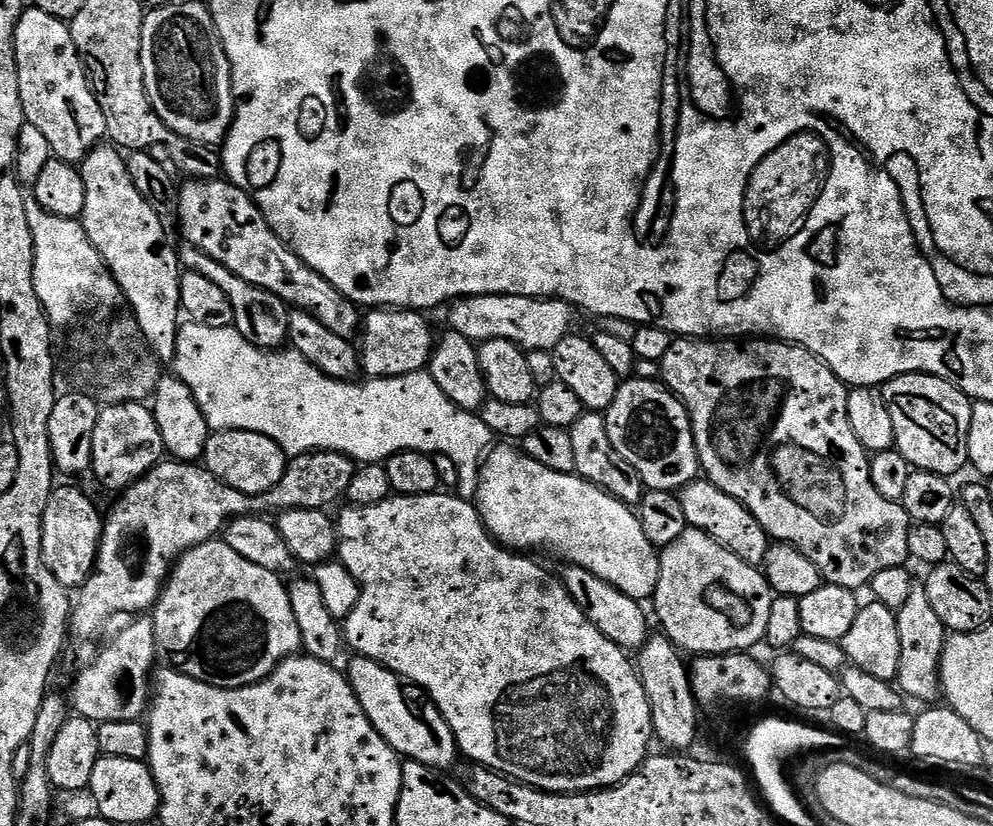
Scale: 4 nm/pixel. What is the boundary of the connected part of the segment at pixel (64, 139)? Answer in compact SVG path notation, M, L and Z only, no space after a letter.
M35 6L25 7L14 30L14 58L18 58L18 94L22 94L25 121L37 128L46 137L46 142L50 142L55 159L79 165L107 137L108 131L106 118L102 118L102 106L98 106L84 64L74 46L71 27L65 21L46 14L46 10Z

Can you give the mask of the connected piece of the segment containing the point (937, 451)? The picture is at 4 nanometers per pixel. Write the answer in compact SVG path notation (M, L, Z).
M911 372L888 381L882 391L894 421L895 451L900 452L913 469L952 478L955 472L969 467L968 435L973 401L961 388L925 372Z

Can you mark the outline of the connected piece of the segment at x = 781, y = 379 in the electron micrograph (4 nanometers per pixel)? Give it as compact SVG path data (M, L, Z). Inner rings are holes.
M676 338L673 339L670 350L666 350L666 358L660 361L660 371L663 383L668 391L673 392L692 419L692 433L696 443L696 453L700 459L700 471L722 494L730 494L768 532L773 541L788 544L797 548L814 566L818 566L823 583L851 588L853 590L867 589L872 583L874 574L882 570L890 570L890 566L905 567L909 563L908 530L910 521L903 503L882 498L870 478L870 456L864 451L862 442L854 438L854 430L850 430L848 417L849 385L838 379L813 352L798 344L790 344L775 338Z

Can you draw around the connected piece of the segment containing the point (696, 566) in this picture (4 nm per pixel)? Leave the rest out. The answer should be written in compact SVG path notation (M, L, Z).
M691 526L667 544L659 558L656 616L664 627L663 635L677 648L696 656L713 656L748 652L764 640L774 593L757 565L742 562L738 554Z

